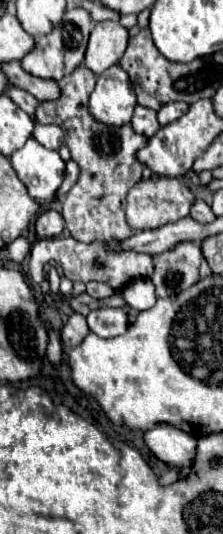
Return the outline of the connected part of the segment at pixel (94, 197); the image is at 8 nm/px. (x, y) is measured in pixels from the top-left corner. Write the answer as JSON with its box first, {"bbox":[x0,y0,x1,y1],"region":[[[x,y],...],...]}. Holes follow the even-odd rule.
{"bbox":[34,64,148,242],"region":[[[80,64],[72,74],[64,76],[60,86],[60,98],[40,102],[34,114],[34,120],[40,124],[58,124],[66,134],[66,146],[70,148],[72,160],[80,166],[80,178],[72,190],[62,200],[62,216],[72,238],[78,242],[104,242],[108,238],[124,240],[132,236],[132,228],[124,218],[124,202],[128,190],[140,180],[142,164],[136,158],[136,152],[146,146],[148,138],[136,134],[130,124],[120,128],[96,122],[88,112],[88,96],[94,90],[96,76],[84,64]],[[120,164],[130,166],[130,178],[118,180],[114,174]]]}

